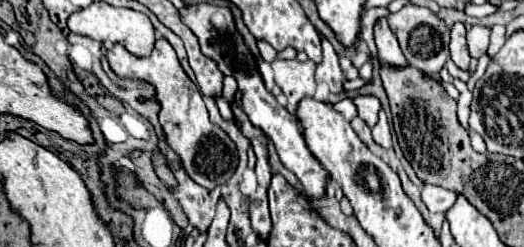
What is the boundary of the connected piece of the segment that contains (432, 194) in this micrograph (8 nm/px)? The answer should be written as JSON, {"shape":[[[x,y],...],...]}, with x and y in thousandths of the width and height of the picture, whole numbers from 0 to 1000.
{"shape":[[[809,749],[805,765],[805,814],[824,862],[836,862],[836,854],[851,862],[870,822],[870,806],[874,806],[870,773],[855,773],[836,749]]]}

